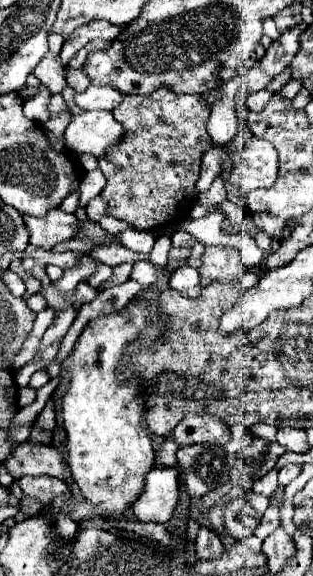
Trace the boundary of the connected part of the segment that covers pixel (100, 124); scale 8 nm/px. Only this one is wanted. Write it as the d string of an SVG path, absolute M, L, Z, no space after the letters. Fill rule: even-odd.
M85 111L83 115L71 117L65 131L65 145L77 155L89 153L93 157L103 157L107 149L119 145L123 133L121 123L115 121L111 111Z

